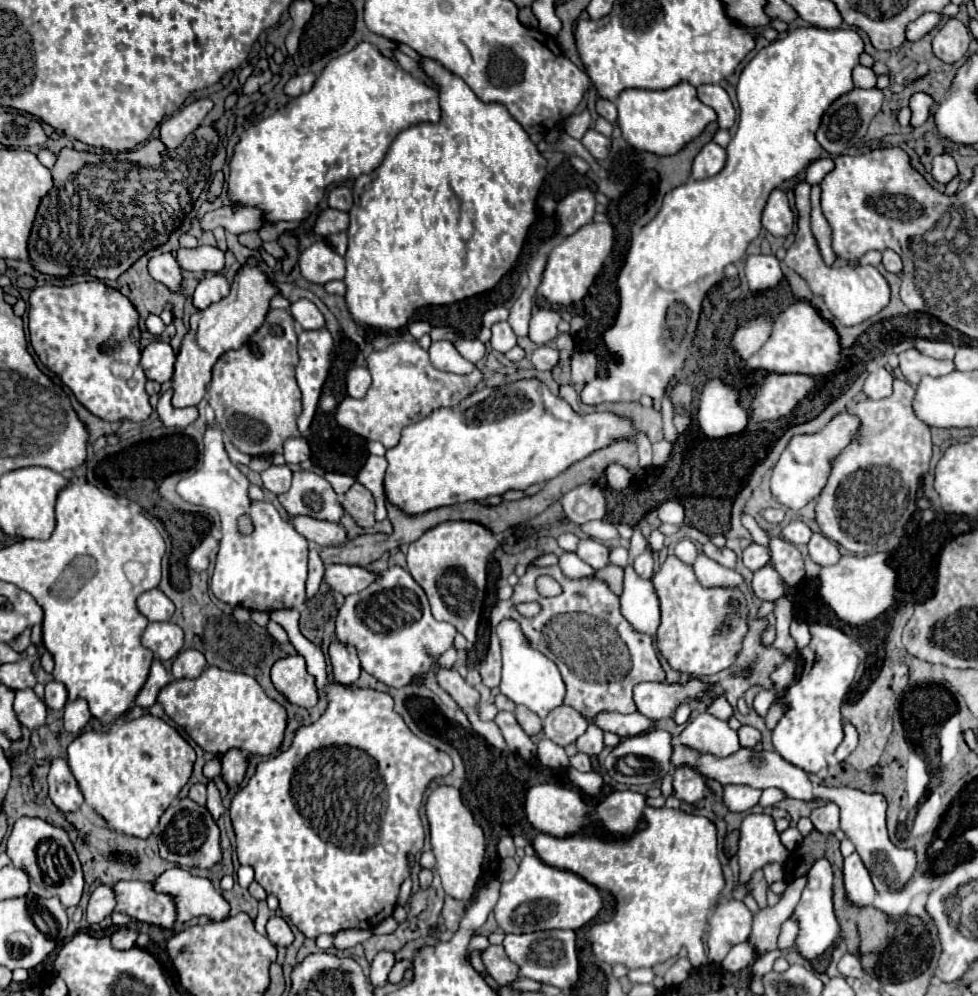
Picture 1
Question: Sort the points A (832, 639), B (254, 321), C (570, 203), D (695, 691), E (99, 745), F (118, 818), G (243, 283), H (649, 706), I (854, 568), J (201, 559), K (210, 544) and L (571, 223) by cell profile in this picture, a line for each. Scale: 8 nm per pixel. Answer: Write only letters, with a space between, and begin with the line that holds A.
A
B G
C L
D H
E F
I
J K

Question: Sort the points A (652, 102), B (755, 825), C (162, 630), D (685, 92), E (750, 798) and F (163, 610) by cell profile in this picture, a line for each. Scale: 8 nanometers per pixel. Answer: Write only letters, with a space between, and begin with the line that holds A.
A D
B
C
E
F

